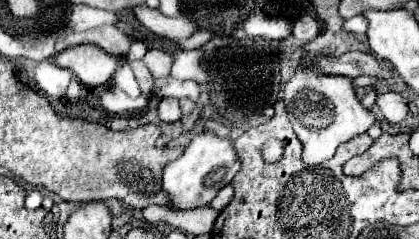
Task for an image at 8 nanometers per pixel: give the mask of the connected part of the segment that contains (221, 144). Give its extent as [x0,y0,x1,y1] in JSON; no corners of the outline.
[162,132,240,210]

